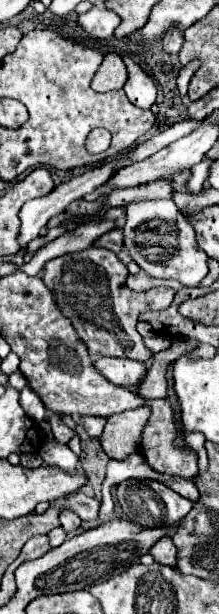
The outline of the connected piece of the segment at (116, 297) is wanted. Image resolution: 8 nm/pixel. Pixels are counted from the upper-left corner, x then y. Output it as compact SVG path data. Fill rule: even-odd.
M90 246L82 252L50 260L44 266L42 280L52 290L62 314L72 320L74 330L84 340L90 354L148 362L152 358L152 352L144 346L142 336L136 330L138 314L146 310L146 304L148 310L170 308L176 290L157 287L146 292L130 292L130 288L126 286L126 278L128 270L112 250ZM144 298L148 298L146 304Z

